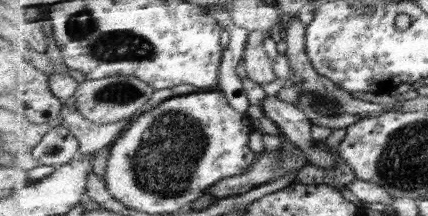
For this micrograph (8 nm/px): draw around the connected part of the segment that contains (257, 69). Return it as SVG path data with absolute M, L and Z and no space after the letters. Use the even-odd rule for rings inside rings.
M252 31L248 35L247 45L245 46L243 64L246 74L260 86L278 79L273 70L272 59L264 46L264 41L270 37L270 34L270 31Z

